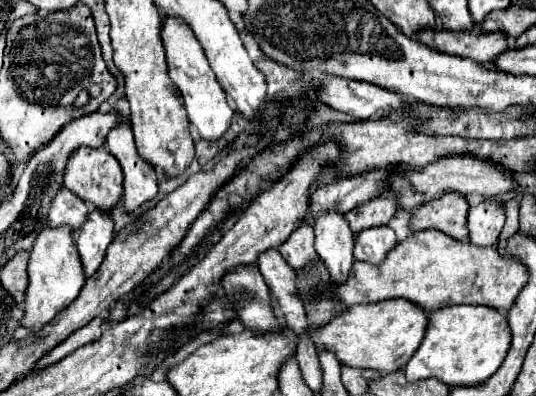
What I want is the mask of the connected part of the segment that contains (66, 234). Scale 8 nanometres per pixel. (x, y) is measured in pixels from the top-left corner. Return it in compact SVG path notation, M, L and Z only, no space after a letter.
M66 226L44 228L30 250L28 288L24 296L24 316L20 320L20 326L30 330L32 334L40 332L44 324L48 324L60 310L70 306L70 302L80 294L82 286L84 272L80 266L78 250L72 242L72 232Z

